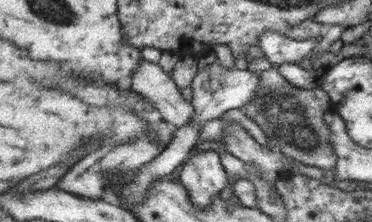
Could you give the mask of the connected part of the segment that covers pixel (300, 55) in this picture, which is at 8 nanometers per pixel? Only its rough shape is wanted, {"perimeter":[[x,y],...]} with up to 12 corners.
{"perimeter":[[266,31],[260,47],[272,64],[302,65],[321,36],[297,41]]}

